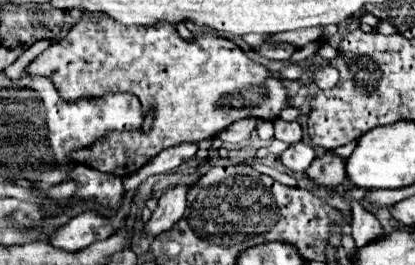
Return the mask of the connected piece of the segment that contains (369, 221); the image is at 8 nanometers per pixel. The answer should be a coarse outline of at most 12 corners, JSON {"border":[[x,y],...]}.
{"border":[[352,208],[356,248],[382,238],[384,230],[372,212]]}

